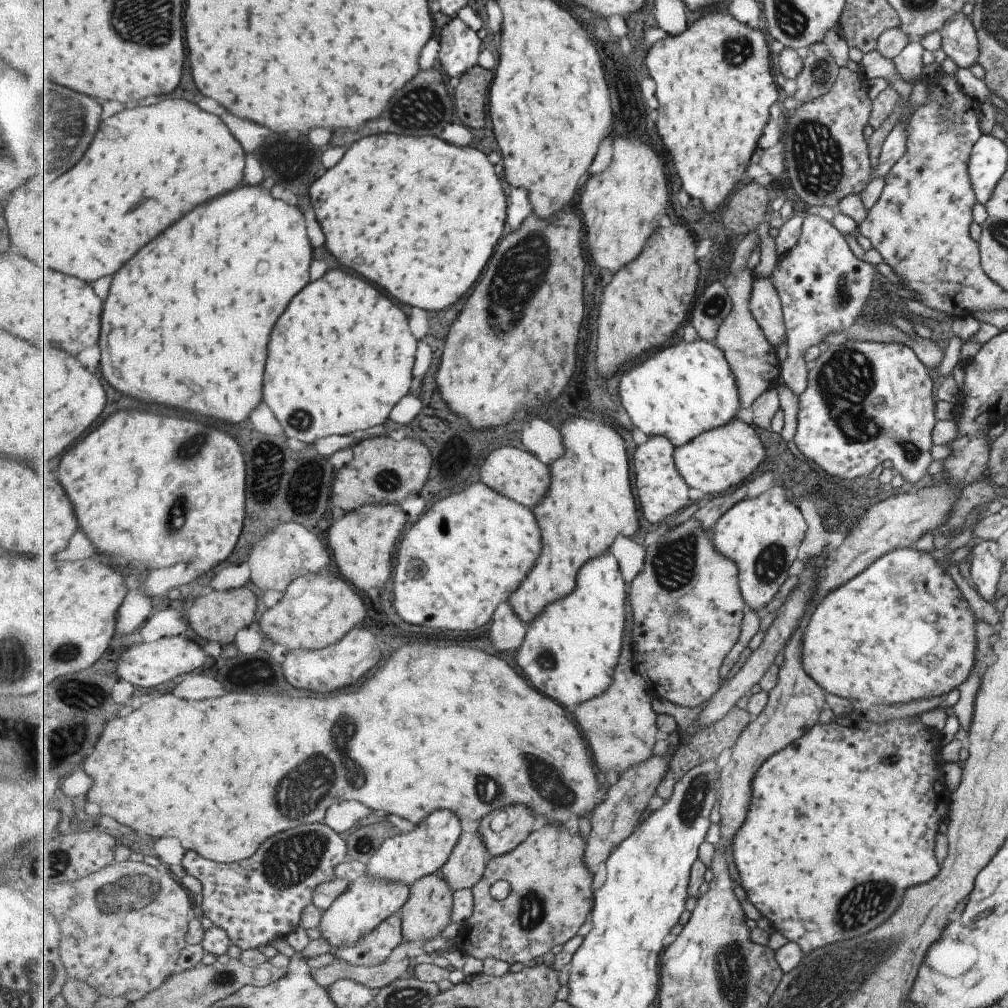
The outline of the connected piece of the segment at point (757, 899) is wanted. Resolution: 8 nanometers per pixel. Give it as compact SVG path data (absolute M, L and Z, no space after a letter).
M853 713L833 717L828 723L822 725L816 723L807 733L802 734L801 738L768 758L753 777L753 804L748 812L749 816L736 832L732 842L734 864L749 902L787 941L799 945L802 954L809 954L831 942L857 938L873 930L897 910L905 888L921 882L929 882L933 874L939 872L939 866L933 856L933 846L935 846L938 824L947 814L947 792L945 792L946 785L942 781L941 769L936 760L938 742L939 732L924 727L919 720L908 722L908 718L905 718L874 724L867 722L860 713Z

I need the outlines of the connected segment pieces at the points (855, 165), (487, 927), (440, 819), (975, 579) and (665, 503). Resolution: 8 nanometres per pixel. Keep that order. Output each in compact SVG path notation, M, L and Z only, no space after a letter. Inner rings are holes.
M841 67L826 95L801 103L794 111L785 114L783 127L786 134L786 170L796 194L809 207L827 207L836 211L843 197L859 195L871 179L866 138L862 131L863 126L868 124L872 103L866 93L866 83L860 72L853 74L847 67Z
M545 826L537 830L535 834L525 840L511 853L501 857L493 857L488 864L484 877L477 886L472 888L474 892L473 914L462 924L455 944L465 955L485 960L495 958L507 962L512 969L537 963L545 956L553 946L564 945L575 938L581 930L581 926L587 922L589 912L595 904L593 892L593 874L585 866L585 840L581 836L571 836L567 828L555 828ZM506 880L510 884L510 892L502 900L495 900L489 896L489 890L495 882Z
M447 809L436 811L427 821L416 825L413 832L401 833L387 839L368 862L364 878L413 887L417 881L429 875L435 875L444 868L460 842L462 832L461 819L454 812Z
M980 541L966 556L969 557L969 576L973 588L983 598L990 602L997 592L997 580L1003 572L1002 560L999 557L995 541Z
M653 435L649 442L636 447L634 453L635 484L641 501L642 514L653 523L689 506L689 483L676 465L676 446L667 437Z

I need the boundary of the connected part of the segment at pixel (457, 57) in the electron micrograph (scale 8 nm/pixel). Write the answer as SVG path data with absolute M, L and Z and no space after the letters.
M459 18L449 21L440 37L440 60L443 72L451 78L463 77L473 69L487 44L482 34L474 31Z

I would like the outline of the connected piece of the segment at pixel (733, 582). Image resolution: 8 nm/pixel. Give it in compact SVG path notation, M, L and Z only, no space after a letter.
M689 518L683 524L668 530L657 539L656 543L649 546L646 556L645 570L632 582L629 588L629 598L634 614L633 622L633 650L636 670L649 683L653 698L665 698L674 704L681 706L699 706L710 700L712 696L721 688L721 666L729 652L737 644L742 633L742 624L746 615L747 606L744 594L740 589L739 567L726 556L723 556L712 541L713 532L706 531L695 518Z

